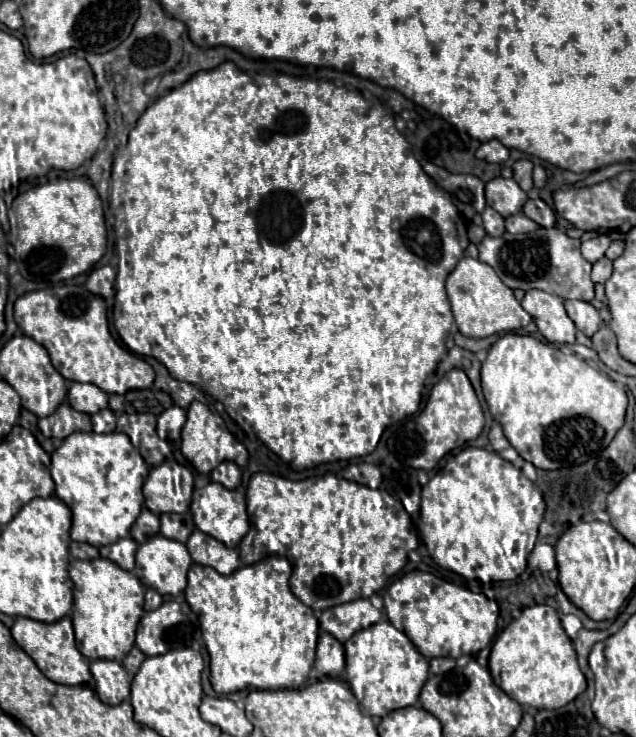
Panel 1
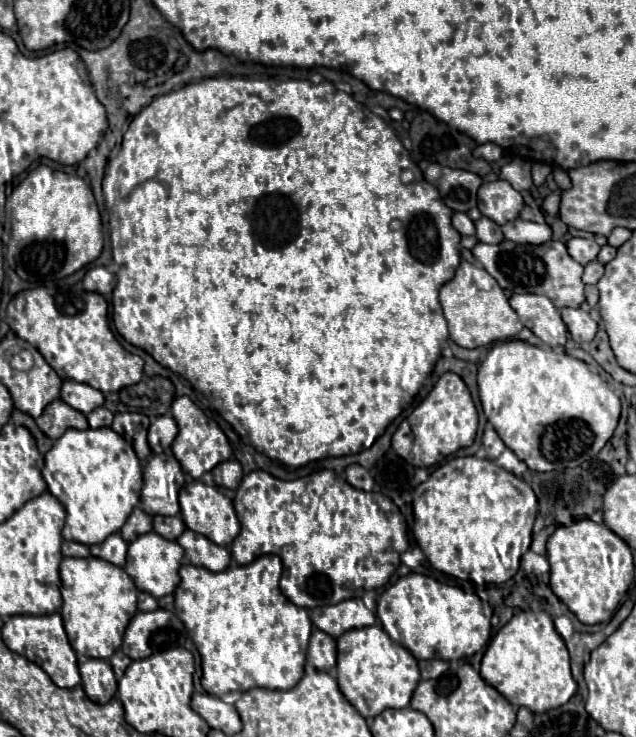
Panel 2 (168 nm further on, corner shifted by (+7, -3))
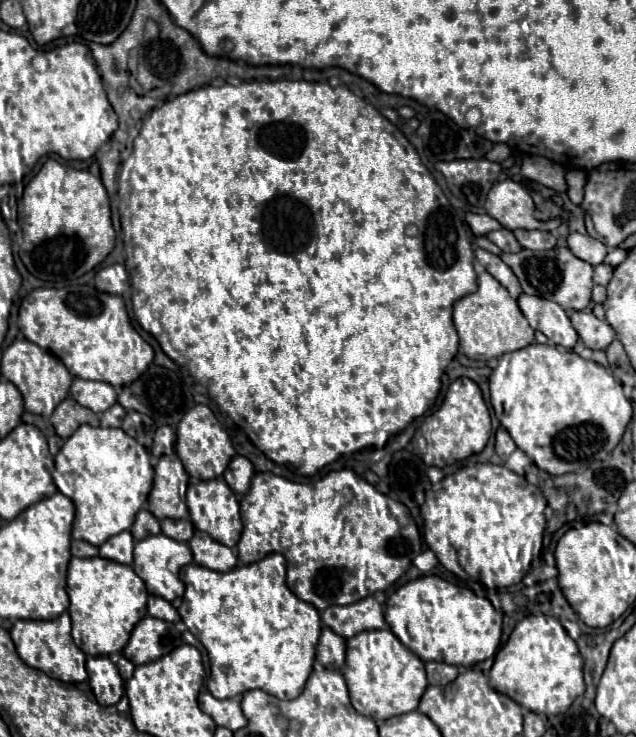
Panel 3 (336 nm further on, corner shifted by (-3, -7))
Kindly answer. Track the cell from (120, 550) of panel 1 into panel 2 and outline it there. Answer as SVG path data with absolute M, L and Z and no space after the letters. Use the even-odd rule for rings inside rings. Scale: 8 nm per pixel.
M113 534L109 536L105 542L91 546L91 554L97 558L103 558L111 564L117 566L125 566L125 558L127 558L127 542L121 538L121 534Z

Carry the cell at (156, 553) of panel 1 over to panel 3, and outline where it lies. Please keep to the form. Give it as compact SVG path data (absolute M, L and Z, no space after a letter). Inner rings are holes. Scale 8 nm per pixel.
M157 534L157 536L147 536L139 542L135 542L135 562L133 562L133 570L137 572L137 576L147 584L147 590L155 596L161 596L165 600L173 600L183 596L183 582L179 580L179 570L185 564L193 562L193 554L191 548L183 542L171 540L165 534Z

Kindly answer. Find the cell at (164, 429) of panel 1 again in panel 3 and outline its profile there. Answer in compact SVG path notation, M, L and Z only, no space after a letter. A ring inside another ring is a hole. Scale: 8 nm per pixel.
M159 426L155 432L155 440L151 446L151 454L155 458L163 456L163 454L171 454L175 452L175 430L171 426Z

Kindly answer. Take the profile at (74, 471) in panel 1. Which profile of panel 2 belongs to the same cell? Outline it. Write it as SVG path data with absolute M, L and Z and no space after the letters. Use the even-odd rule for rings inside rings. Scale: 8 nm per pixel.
M111 428L67 430L53 448L44 455L41 471L48 491L57 497L67 512L63 538L79 544L101 544L113 532L119 532L129 512L137 506L143 476L141 462L127 444Z

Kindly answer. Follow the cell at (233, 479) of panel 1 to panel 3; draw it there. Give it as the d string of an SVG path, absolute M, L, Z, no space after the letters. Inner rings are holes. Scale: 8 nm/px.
M233 456L231 464L227 466L227 472L223 472L223 478L231 490L245 494L251 486L253 474L255 474L253 464L245 456Z

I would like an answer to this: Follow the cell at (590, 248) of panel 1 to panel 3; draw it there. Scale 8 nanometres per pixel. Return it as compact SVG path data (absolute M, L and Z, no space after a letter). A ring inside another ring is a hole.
M571 232L569 238L567 238L567 244L569 244L569 250L577 258L589 262L591 266L601 264L603 258L607 256L607 246L603 242L591 238L591 236L583 236L579 232Z

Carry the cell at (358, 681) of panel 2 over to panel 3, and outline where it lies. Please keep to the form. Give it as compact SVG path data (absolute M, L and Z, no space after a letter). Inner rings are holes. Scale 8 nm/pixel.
M365 630L347 640L347 660L343 666L353 708L373 720L411 712L417 708L425 688L425 664L405 648L391 630Z

